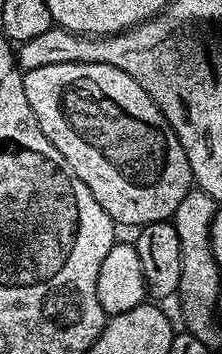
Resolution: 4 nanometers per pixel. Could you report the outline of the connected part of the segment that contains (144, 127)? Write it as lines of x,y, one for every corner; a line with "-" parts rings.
107,64
41,66
24,73
27,102
51,146
107,210
114,225
169,220
194,187
187,154
159,106
123,70

